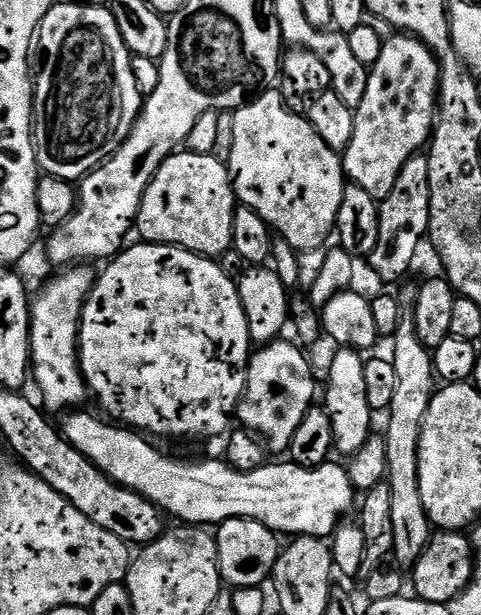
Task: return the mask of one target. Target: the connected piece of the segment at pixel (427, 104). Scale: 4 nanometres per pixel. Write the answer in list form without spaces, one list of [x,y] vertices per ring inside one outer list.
[[[403,32],[393,33],[390,38],[384,40],[382,56],[378,56],[376,63],[368,71],[366,96],[362,96],[362,104],[358,104],[354,111],[354,136],[342,152],[347,181],[353,186],[362,187],[370,197],[377,200],[390,196],[396,178],[405,164],[429,145],[436,125],[439,93],[440,62],[427,44]]]

